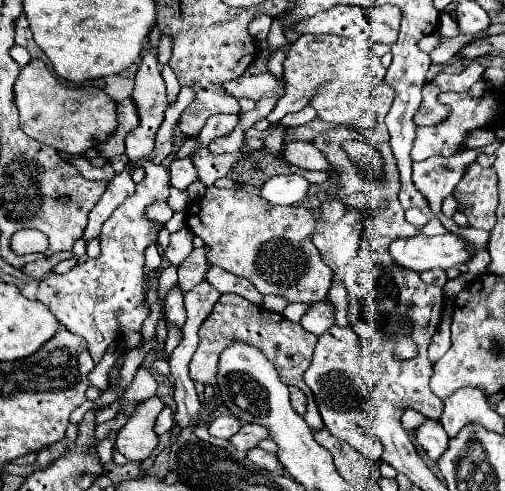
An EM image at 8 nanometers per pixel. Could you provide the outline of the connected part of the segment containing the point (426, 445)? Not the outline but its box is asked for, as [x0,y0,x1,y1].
[415,419,447,461]

